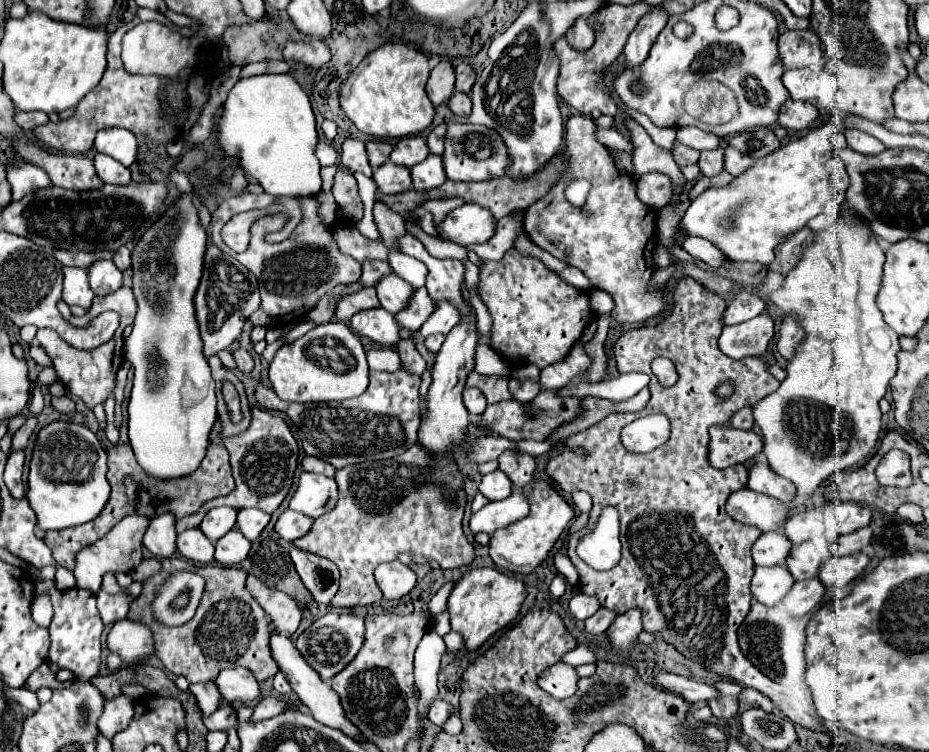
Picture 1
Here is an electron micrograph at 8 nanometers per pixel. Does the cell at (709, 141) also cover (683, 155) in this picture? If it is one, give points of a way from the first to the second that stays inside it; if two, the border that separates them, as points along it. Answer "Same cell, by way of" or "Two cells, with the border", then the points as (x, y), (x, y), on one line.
Two cells, with the border (676, 140), (679, 141), (679, 143), (687, 145), (687, 147), (691, 147), (691, 149), (695, 149), (700, 152)

